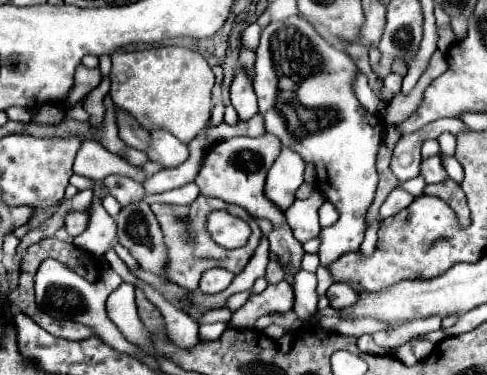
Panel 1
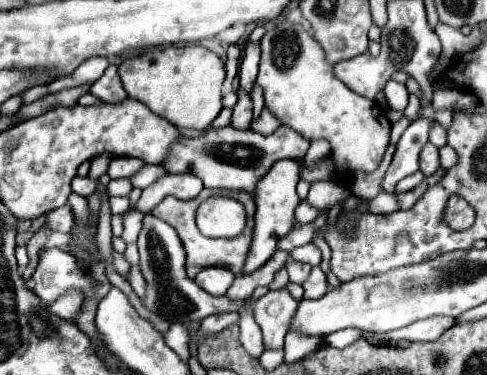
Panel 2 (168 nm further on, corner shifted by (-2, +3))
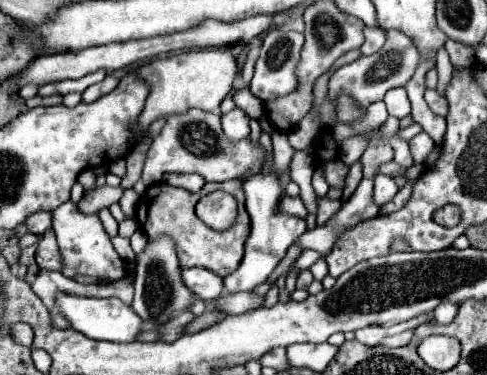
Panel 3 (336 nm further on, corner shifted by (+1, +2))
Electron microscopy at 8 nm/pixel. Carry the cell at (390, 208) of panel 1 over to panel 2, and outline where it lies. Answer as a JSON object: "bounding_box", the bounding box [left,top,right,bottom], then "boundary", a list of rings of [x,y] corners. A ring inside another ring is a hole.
{"bounding_box":[365,191,399,213],"boundary":[[[381,191],[377,197],[373,197],[373,199],[365,201],[365,203],[367,203],[367,207],[369,207],[371,213],[391,213],[391,211],[399,209],[397,207],[397,197],[389,195],[385,191]]]}

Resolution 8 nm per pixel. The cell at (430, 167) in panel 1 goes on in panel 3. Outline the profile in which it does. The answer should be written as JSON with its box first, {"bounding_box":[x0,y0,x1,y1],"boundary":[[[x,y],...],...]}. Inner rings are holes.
{"bounding_box":[410,132,434,166],"boundary":[[[420,132],[418,136],[414,136],[410,140],[410,152],[412,152],[412,158],[414,158],[414,166],[424,164],[432,150],[434,150],[434,142],[426,132]]]}

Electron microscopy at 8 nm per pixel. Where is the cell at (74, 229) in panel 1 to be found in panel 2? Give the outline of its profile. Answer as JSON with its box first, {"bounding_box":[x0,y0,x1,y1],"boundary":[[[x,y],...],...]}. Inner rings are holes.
{"bounding_box":[45,207,73,233],"boundary":[[[59,207],[47,213],[47,223],[45,223],[51,231],[61,231],[61,233],[71,233],[73,229],[73,213],[69,211],[69,207]]]}

